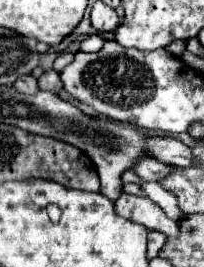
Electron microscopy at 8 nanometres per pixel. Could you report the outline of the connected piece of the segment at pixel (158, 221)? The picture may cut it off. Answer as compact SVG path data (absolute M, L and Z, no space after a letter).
M121 193L121 197L115 201L115 213L147 227L149 231L161 231L167 237L179 235L179 225L171 221L159 205L155 205L149 197L135 197Z

